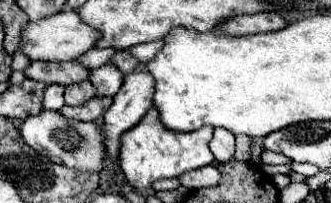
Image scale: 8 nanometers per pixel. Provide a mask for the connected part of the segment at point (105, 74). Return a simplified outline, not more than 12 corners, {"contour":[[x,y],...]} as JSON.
{"contour":[[112,64],[92,70],[98,98],[112,98],[124,76]]}

